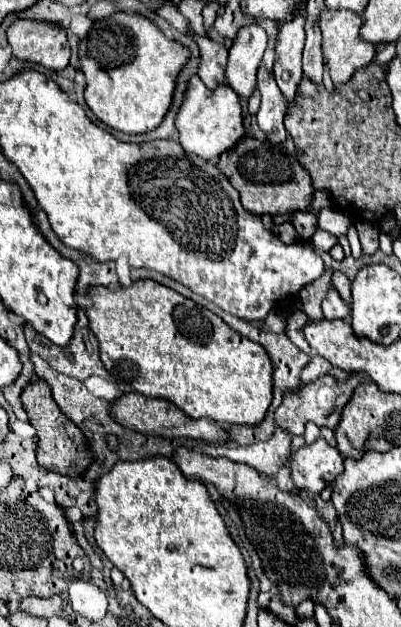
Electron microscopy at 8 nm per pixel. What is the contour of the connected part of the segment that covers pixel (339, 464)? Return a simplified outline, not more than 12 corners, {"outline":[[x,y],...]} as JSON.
{"outline":[[325,438],[289,456],[297,488],[315,494],[343,472],[343,456]]}

